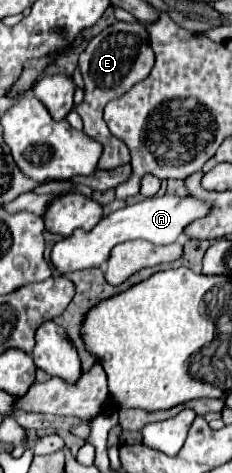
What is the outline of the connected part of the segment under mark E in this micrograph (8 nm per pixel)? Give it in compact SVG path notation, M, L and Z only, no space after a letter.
M116 21L114 25L102 29L86 45L86 49L80 53L78 67L80 67L82 79L84 79L84 101L80 105L74 105L74 109L84 121L84 133L104 145L104 153L102 153L102 157L98 161L98 169L116 169L116 167L126 165L130 161L128 147L124 145L124 141L116 139L108 131L108 127L106 127L106 123L102 119L102 111L104 111L108 101L122 97L138 81L146 79L152 65L154 65L154 53L150 49L148 33L146 33L142 23Z

